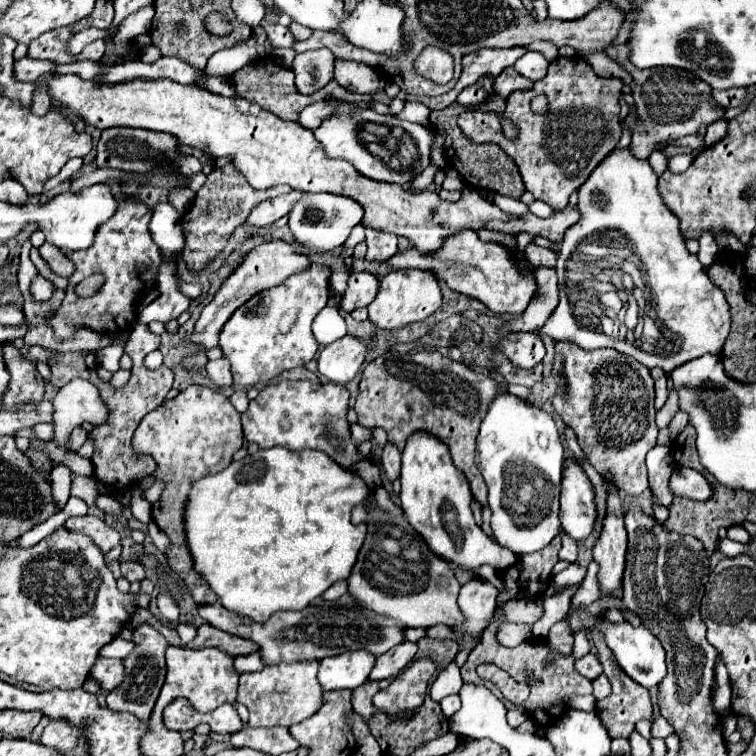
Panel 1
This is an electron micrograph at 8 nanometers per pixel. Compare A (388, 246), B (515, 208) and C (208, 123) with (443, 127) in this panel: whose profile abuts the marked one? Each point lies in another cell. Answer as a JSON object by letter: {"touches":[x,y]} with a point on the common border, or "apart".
{"A":"apart","B":{"touches":[505,194]},"C":{"touches":[471,187]}}

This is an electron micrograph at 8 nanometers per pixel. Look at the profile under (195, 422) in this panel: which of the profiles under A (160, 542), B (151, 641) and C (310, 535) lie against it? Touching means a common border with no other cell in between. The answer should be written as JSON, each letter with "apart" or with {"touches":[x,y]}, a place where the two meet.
{"A":{"touches":[164,534]},"B":"apart","C":{"touches":[185,538]}}

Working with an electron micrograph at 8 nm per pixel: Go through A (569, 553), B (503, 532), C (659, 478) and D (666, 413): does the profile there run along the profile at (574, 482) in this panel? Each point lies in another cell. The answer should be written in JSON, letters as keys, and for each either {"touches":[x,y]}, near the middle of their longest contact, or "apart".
{"A":{"touches":[569,536]},"B":{"touches":[559,499]},"C":"apart","D":"apart"}

